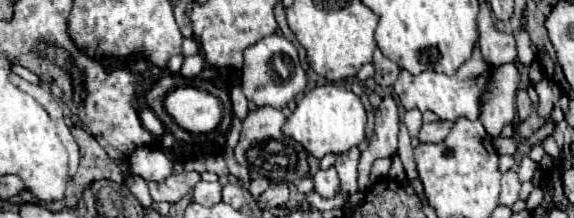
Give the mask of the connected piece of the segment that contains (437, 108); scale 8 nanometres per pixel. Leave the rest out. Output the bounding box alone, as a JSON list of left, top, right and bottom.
[394,46,492,120]

